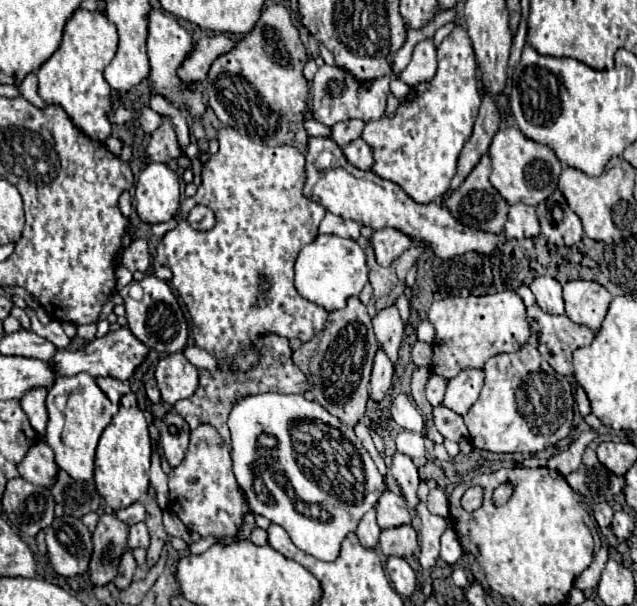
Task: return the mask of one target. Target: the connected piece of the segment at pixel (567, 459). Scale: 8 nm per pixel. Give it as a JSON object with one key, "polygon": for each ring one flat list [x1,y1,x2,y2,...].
{"polygon":[[594,430,582,432,582,434,570,444,568,450,564,450,564,452,552,456,552,458,548,460,548,466,550,466,552,470,558,470,562,476,568,476,570,472,578,470,586,446,588,446,592,440,596,440,596,438,598,438,598,432,594,432]]}

